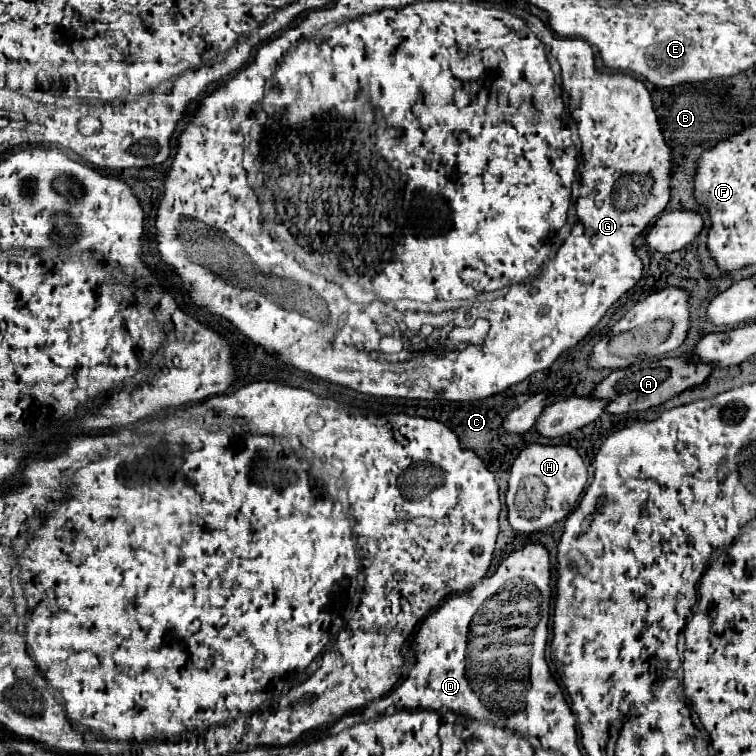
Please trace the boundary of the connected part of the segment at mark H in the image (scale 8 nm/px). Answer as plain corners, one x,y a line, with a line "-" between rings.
528,444
510,468
506,508
508,522
520,534
534,534
568,518
588,484
588,468
568,444

